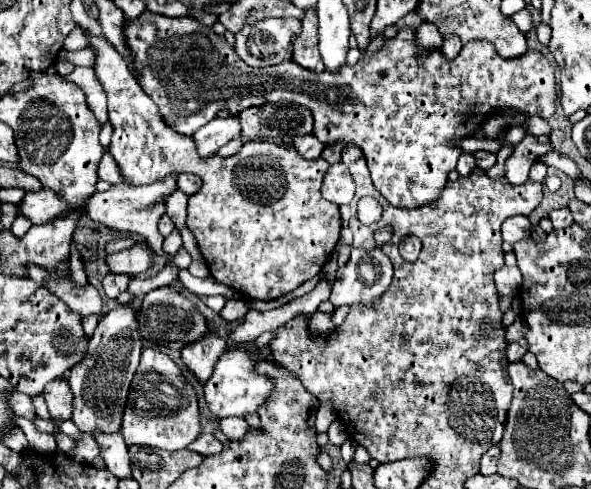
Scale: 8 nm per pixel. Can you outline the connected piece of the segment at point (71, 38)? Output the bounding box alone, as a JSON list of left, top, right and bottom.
[64,29,86,51]

